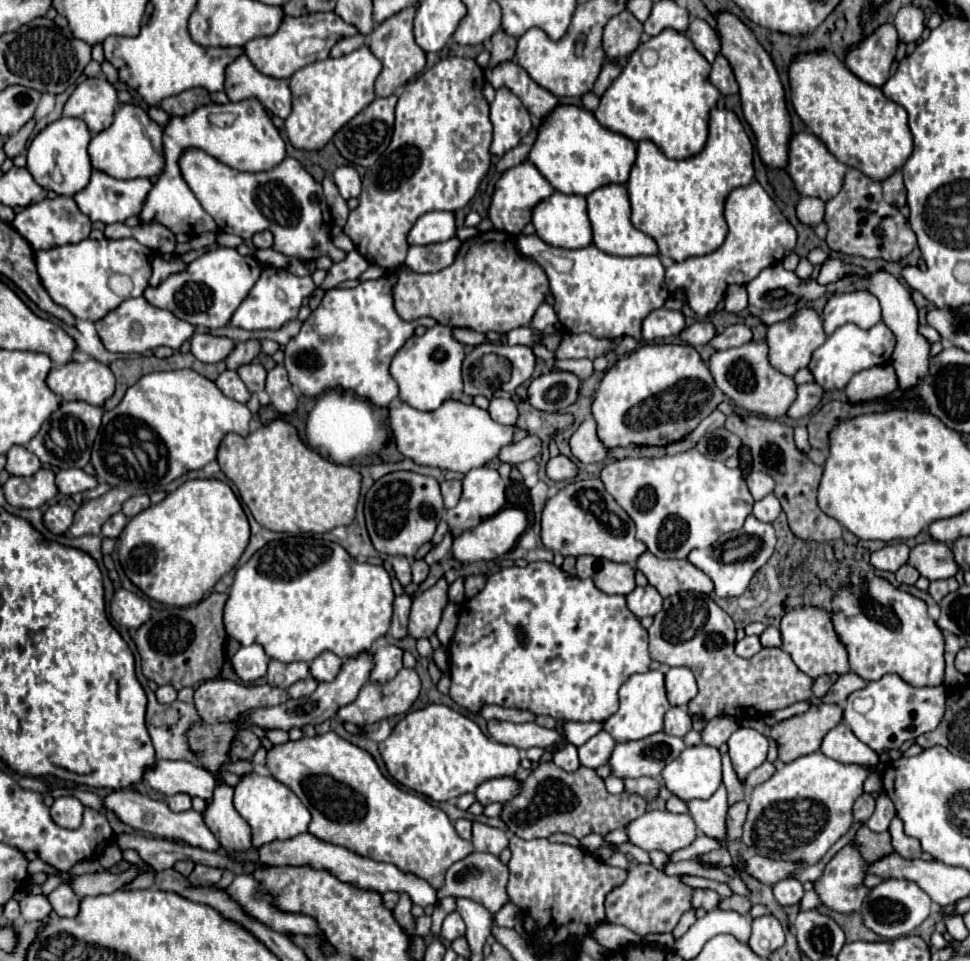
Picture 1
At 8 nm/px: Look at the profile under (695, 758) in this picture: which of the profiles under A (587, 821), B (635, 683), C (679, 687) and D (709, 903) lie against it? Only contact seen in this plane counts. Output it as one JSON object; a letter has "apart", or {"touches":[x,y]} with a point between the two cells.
{"A":"apart","B":"apart","C":"apart","D":"apart"}

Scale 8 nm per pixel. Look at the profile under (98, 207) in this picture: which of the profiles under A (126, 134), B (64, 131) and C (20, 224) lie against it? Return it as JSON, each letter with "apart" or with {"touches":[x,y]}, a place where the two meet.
{"A":{"touches":[119,178]},"B":{"touches":[85,185]},"C":{"touches":[80,210]}}

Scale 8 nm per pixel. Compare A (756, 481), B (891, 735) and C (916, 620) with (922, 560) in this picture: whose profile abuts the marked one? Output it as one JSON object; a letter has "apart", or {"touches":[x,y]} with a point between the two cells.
{"A":"apart","B":"apart","C":"apart"}

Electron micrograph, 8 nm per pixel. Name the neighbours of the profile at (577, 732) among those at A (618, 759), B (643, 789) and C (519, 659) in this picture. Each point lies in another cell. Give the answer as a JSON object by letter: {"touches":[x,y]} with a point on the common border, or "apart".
{"A":"apart","B":"apart","C":{"touches":[585,721]}}

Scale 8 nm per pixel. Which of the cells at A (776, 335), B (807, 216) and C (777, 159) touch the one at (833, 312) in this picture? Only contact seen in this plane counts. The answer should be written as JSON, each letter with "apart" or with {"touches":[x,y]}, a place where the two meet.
{"A":{"touches":[822,326]},"B":"apart","C":"apart"}

